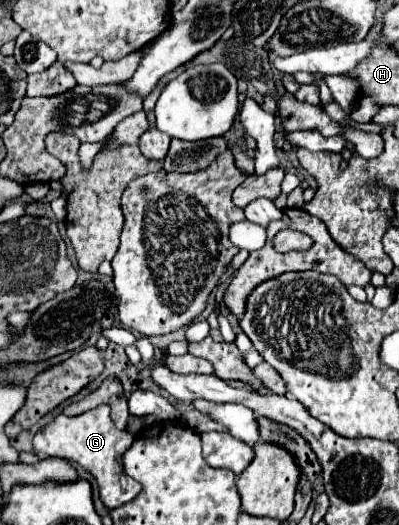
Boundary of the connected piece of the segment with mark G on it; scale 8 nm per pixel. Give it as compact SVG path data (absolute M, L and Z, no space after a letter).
M100 405L96 409L90 409L74 417L66 417L64 413L60 413L46 427L42 427L32 439L32 447L38 457L44 457L44 455L64 457L88 469L98 481L100 499L108 509L116 509L134 501L138 493L142 491L140 483L134 481L130 475L126 475L122 469L122 453L126 453L132 443L134 443L134 435L130 431L126 429L122 431L114 427L108 405Z

